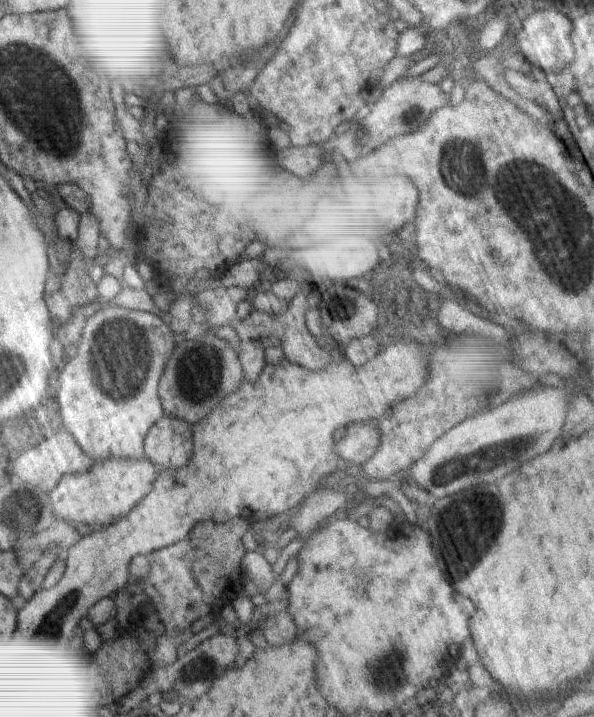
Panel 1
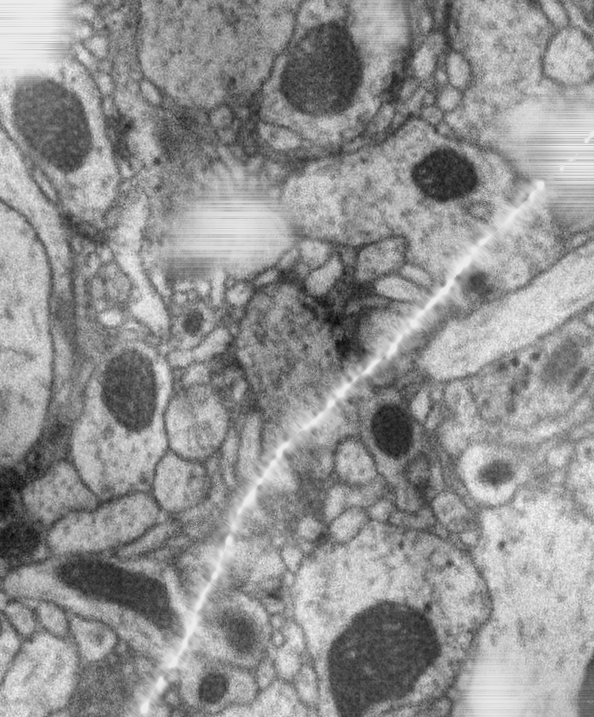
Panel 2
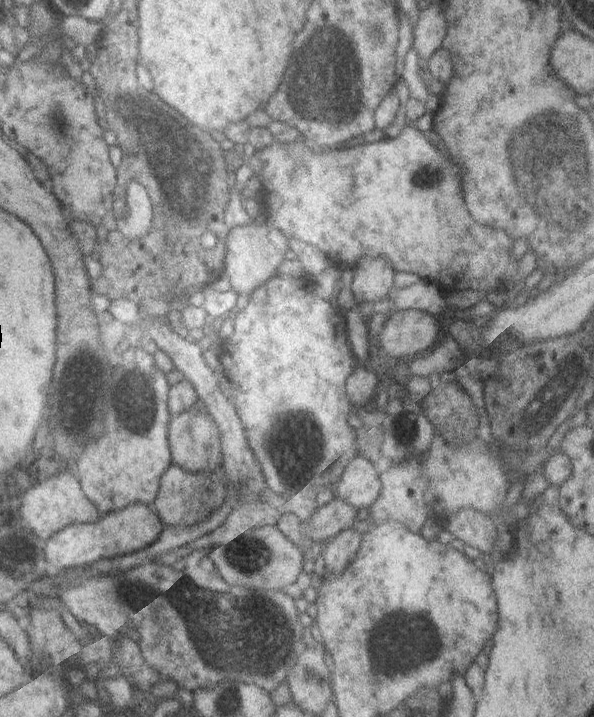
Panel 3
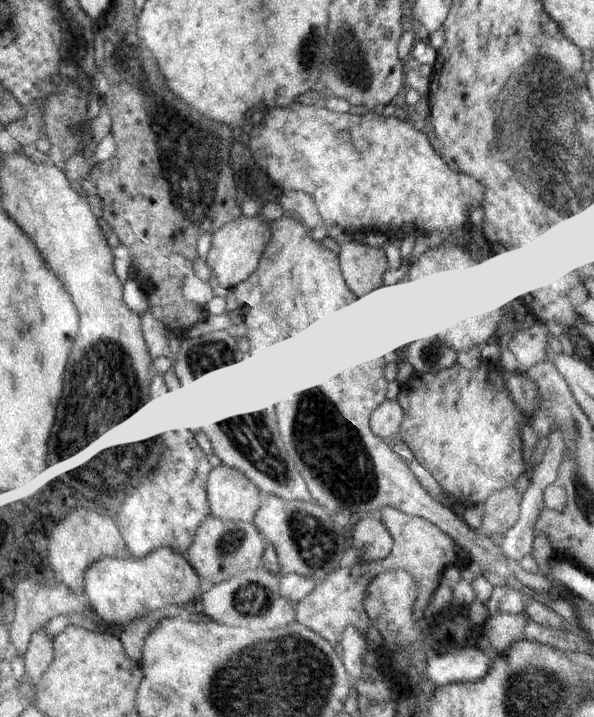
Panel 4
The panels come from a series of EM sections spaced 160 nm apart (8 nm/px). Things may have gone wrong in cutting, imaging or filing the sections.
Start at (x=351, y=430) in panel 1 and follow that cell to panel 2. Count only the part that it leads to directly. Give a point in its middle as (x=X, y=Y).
(x=354, y=465)

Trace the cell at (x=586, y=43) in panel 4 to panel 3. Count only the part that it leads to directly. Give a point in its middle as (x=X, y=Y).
(x=577, y=59)

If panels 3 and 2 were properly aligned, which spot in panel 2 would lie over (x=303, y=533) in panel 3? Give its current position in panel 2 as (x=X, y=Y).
(x=297, y=532)

